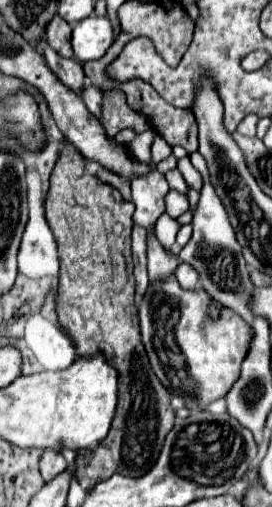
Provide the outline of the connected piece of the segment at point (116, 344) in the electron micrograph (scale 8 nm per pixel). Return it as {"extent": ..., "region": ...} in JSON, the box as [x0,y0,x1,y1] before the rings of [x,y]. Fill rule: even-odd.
{"extent":[45,143,175,491],"region":[[[67,143],[67,147],[59,151],[45,197],[45,219],[55,235],[61,263],[55,297],[57,315],[77,349],[77,357],[103,353],[107,363],[119,373],[119,399],[109,435],[99,445],[77,453],[75,477],[85,491],[91,491],[95,483],[115,473],[143,477],[151,471],[175,423],[171,395],[153,373],[141,341],[139,317],[135,311],[131,217],[133,203],[125,201],[115,187],[87,173],[85,157]],[[117,223],[123,225],[123,235],[113,233]]]}

